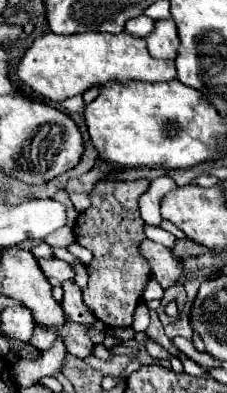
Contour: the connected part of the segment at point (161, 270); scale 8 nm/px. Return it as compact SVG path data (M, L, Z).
M146 239L140 249L144 251L144 255L150 255L148 259L152 263L152 275L162 285L162 289L168 289L170 283L176 283L180 277L184 277L184 263L172 253L172 249L164 245L154 245L150 239Z

